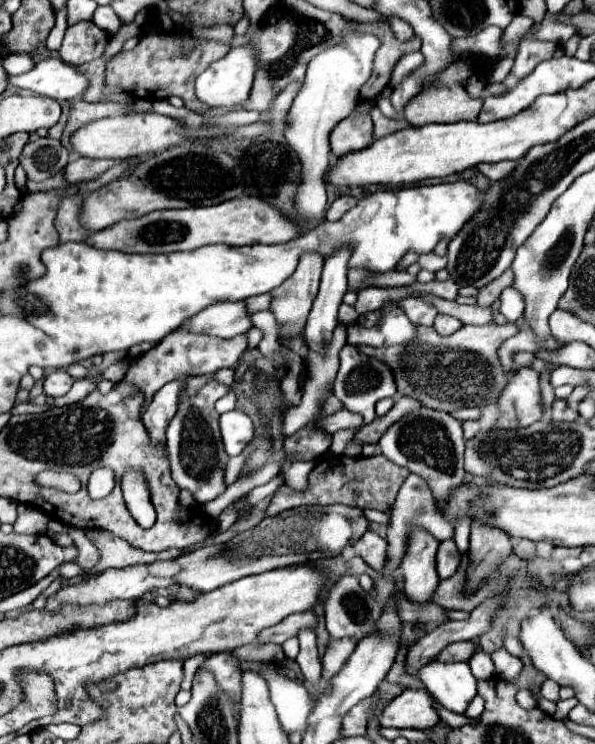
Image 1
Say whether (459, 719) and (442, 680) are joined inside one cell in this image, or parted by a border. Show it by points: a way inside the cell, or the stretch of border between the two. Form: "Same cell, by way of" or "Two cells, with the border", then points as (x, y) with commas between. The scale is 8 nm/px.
Two cells, with the border (433, 699), (439, 700), (445, 706), (445, 709), (448, 709), (449, 711), (452, 710), (452, 712), (458, 714), (464, 713)

